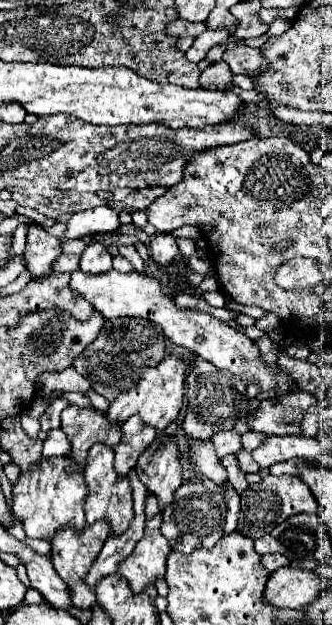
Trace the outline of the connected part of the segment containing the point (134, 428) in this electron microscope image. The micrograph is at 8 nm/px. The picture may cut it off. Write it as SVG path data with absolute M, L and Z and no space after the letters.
M133 415L121 425L121 433L121 443L115 447L115 471L119 477L127 477L127 473L137 465L139 455L153 443L157 431L145 427L141 417Z

